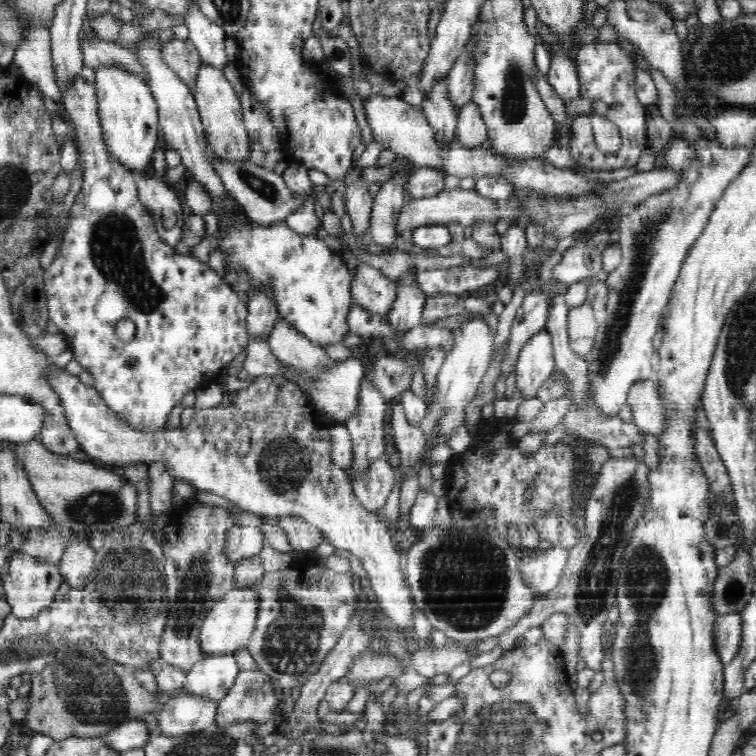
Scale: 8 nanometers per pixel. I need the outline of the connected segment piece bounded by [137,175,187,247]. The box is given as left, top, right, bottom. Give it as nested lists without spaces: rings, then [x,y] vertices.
[[[150,175],[137,178],[137,191],[154,220],[157,234],[166,244],[175,247],[187,234],[184,229],[187,221],[174,188],[165,179]]]

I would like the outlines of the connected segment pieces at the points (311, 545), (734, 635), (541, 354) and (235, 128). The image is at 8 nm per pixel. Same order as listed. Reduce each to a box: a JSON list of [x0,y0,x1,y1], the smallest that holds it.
[[278,516,324,554],[714,613,742,666],[516,328,556,400],[193,64,252,162]]

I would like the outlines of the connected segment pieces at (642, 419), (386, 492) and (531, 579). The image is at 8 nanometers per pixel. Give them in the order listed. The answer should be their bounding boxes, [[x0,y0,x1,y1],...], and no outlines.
[[627,381,663,434],[351,456,394,514],[519,545,568,596]]

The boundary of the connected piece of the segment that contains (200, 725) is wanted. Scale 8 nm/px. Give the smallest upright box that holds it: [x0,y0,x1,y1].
[156,694,218,737]

